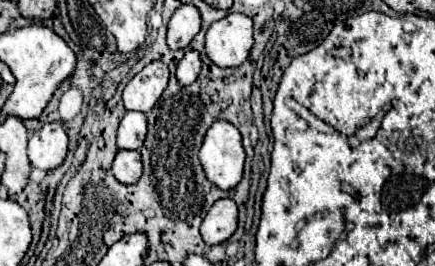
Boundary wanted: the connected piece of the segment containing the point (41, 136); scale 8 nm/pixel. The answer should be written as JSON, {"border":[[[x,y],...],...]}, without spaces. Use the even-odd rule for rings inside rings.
{"border":[[[47,123],[37,133],[31,135],[27,157],[31,167],[51,171],[59,167],[67,155],[67,133],[63,131],[63,123]]]}

